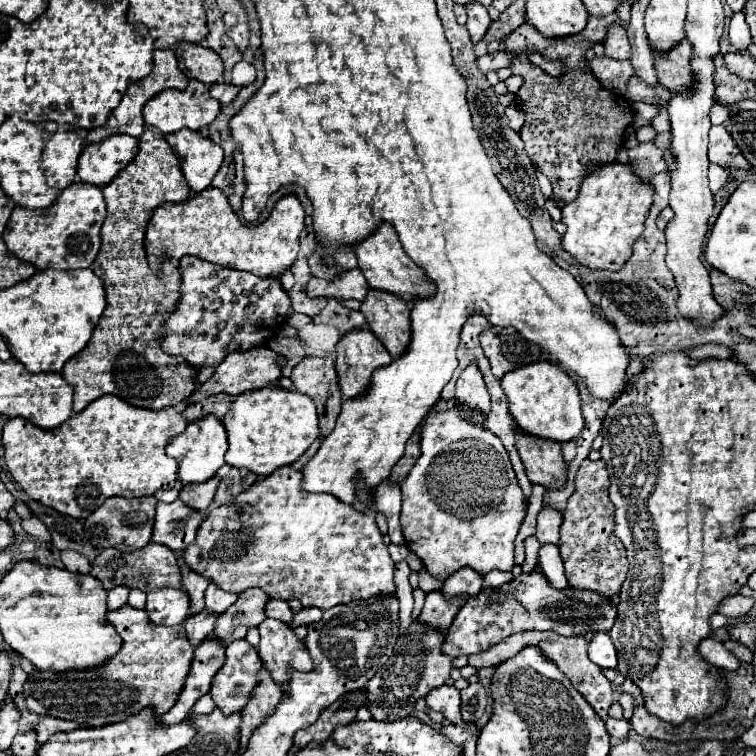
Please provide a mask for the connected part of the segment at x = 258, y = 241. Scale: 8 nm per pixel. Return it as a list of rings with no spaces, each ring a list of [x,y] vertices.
[[[206,189],[178,205],[158,207],[146,229],[146,255],[154,275],[162,275],[162,263],[186,255],[254,273],[258,277],[280,277],[292,267],[300,247],[300,231],[304,229],[304,209],[294,195],[278,201],[278,209],[262,225],[242,225],[220,189]]]

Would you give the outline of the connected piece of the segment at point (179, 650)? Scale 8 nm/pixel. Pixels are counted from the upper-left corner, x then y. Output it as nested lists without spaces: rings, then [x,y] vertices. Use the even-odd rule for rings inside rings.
[[[124,605],[108,613],[108,623],[122,637],[122,649],[106,663],[80,671],[36,671],[24,683],[26,707],[38,715],[76,721],[82,727],[100,727],[136,715],[144,707],[152,707],[160,717],[180,695],[180,687],[188,677],[194,649],[188,643],[186,631],[178,627],[154,627],[148,623],[148,613]]]

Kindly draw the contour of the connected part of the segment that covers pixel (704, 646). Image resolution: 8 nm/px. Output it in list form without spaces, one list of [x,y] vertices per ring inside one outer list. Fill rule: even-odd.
[[[704,639],[700,643],[700,653],[706,655],[708,661],[712,661],[716,667],[722,667],[726,671],[736,671],[740,667],[740,659],[734,657],[720,641],[716,639]]]

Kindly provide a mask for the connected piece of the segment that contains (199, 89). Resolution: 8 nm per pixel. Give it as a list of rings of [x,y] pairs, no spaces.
[[[192,79],[184,91],[162,91],[156,99],[148,101],[144,105],[144,121],[146,121],[146,127],[156,127],[164,135],[184,127],[192,131],[200,131],[202,127],[210,125],[216,119],[216,115],[220,113],[220,107],[222,107],[220,101],[210,97],[210,87],[204,87],[204,83],[196,83]]]

